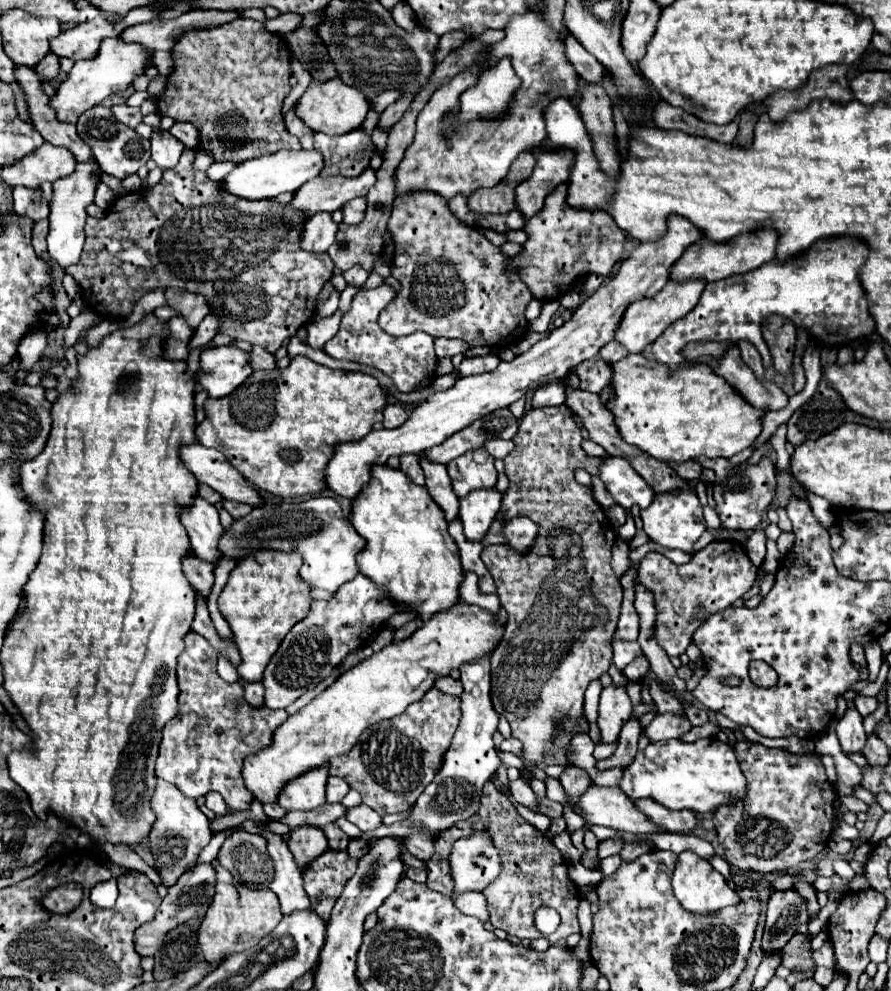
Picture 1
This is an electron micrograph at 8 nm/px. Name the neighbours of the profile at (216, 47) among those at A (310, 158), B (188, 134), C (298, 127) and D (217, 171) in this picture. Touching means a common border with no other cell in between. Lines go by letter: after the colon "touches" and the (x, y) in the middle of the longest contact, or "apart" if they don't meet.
A: touches (268, 154)
B: touches (194, 127)
C: touches (287, 131)
D: touches (224, 161)

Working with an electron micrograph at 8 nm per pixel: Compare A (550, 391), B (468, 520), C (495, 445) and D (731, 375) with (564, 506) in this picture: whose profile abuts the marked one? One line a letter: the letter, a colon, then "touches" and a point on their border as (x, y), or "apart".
A: touches (548, 406)
B: touches (500, 504)
C: touches (512, 450)
D: apart

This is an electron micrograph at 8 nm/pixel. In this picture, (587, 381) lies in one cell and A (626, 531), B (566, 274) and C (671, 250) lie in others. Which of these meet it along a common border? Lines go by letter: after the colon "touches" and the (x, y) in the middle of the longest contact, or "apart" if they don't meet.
A: apart
B: apart
C: touches (576, 365)

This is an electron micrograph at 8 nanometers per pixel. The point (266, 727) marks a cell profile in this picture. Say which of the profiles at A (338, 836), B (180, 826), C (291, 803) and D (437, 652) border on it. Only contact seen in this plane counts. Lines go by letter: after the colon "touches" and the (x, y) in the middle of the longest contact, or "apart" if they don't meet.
A: apart
B: touches (176, 787)
C: apart
D: touches (255, 753)

